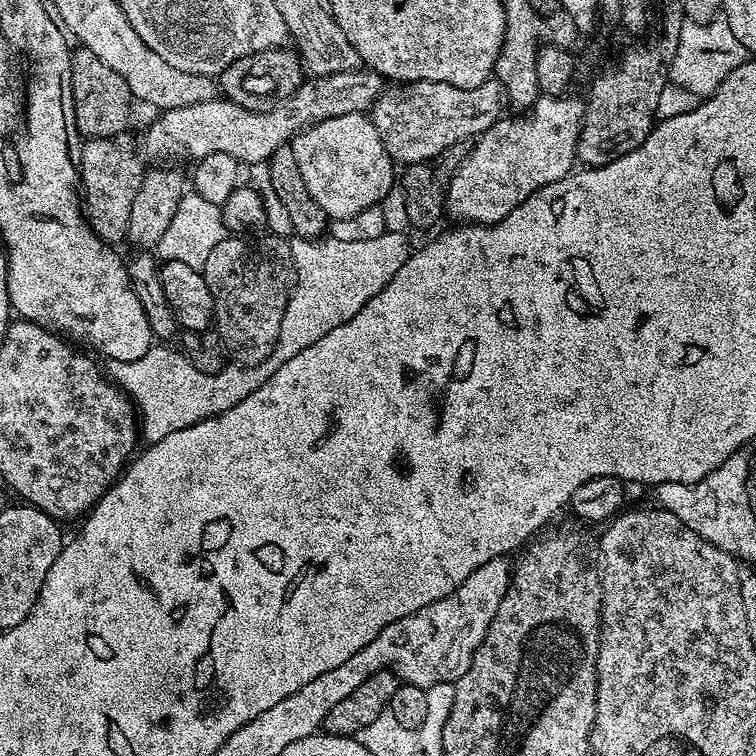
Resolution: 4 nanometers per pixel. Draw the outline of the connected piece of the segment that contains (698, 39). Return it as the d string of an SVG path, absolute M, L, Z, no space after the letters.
M723 18L711 20L709 24L699 24L685 19L682 34L678 38L678 54L674 54L674 62L670 69L671 83L693 91L703 98L712 95L718 86L730 74L730 70L738 70L750 59L750 53L738 38L734 38L734 30L730 30L728 21Z

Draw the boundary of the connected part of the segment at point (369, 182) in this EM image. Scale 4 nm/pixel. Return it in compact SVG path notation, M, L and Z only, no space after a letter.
M355 112L326 118L293 136L290 143L310 198L332 220L348 219L387 198L392 188L394 161L367 115Z

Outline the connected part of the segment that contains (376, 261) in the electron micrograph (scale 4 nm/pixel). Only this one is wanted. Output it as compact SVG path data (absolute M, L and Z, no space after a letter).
M393 230L384 231L380 237L356 242L296 238L291 241L291 246L295 285L289 295L272 356L261 364L225 366L221 372L206 374L191 364L183 351L168 348L172 346L154 346L134 362L107 361L106 372L111 383L127 392L138 409L138 428L148 444L157 444L166 438L166 434L174 434L174 430L186 430L206 418L230 410L230 406L238 406L238 402L254 394L254 390L258 390L258 386L262 386L282 362L290 362L294 354L330 334L334 326L350 322L350 318L354 318L354 314L358 314L358 310L384 289L398 270L402 270L410 255L407 238Z

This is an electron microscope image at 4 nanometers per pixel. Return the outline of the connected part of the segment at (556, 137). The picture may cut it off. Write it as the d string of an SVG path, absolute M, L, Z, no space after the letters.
M541 95L523 114L516 114L513 120L496 120L478 137L448 183L446 212L456 219L453 221L496 224L530 194L573 171L585 101L572 95Z

